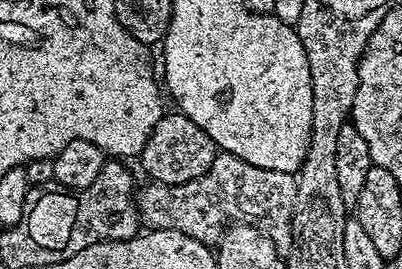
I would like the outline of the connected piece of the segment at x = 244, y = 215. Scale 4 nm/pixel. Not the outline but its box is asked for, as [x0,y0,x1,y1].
[138,153,297,253]

